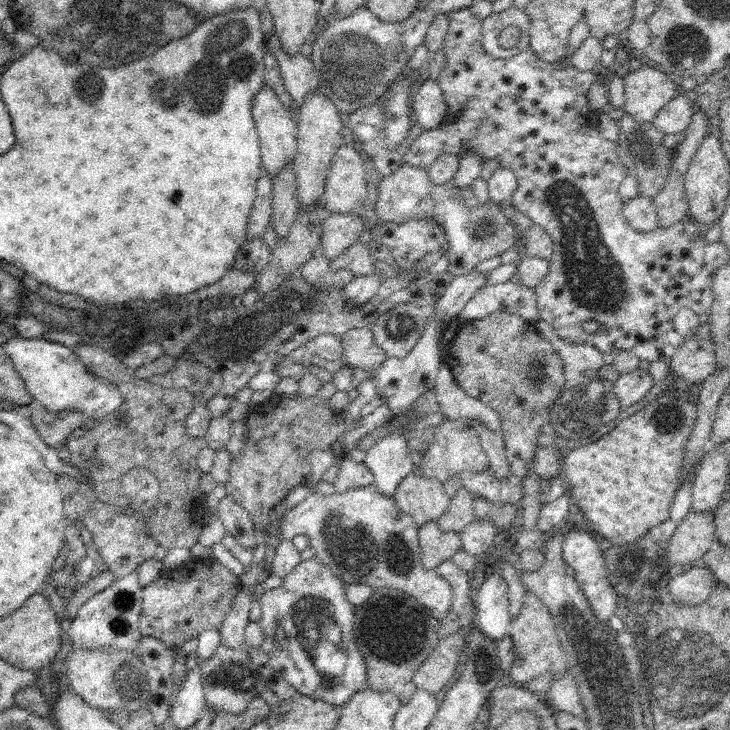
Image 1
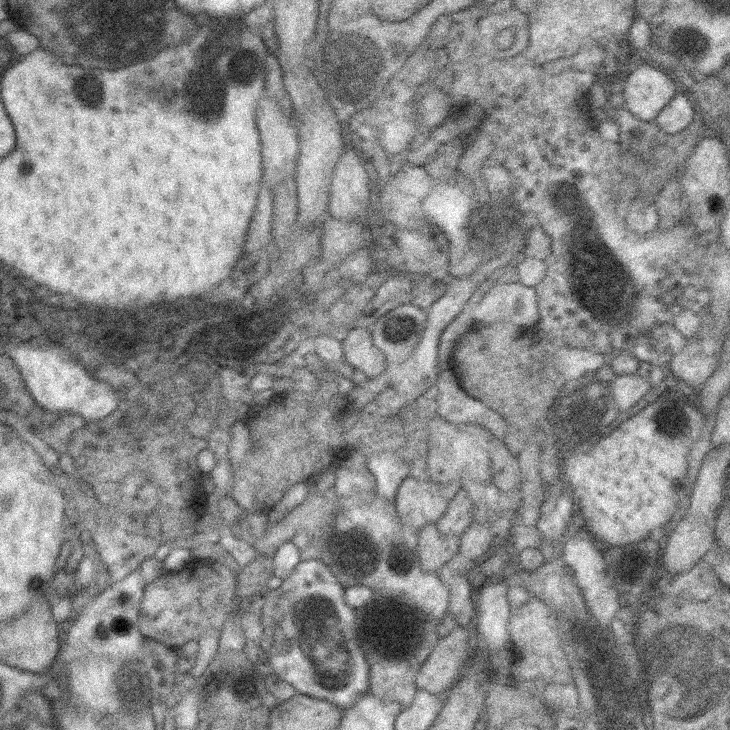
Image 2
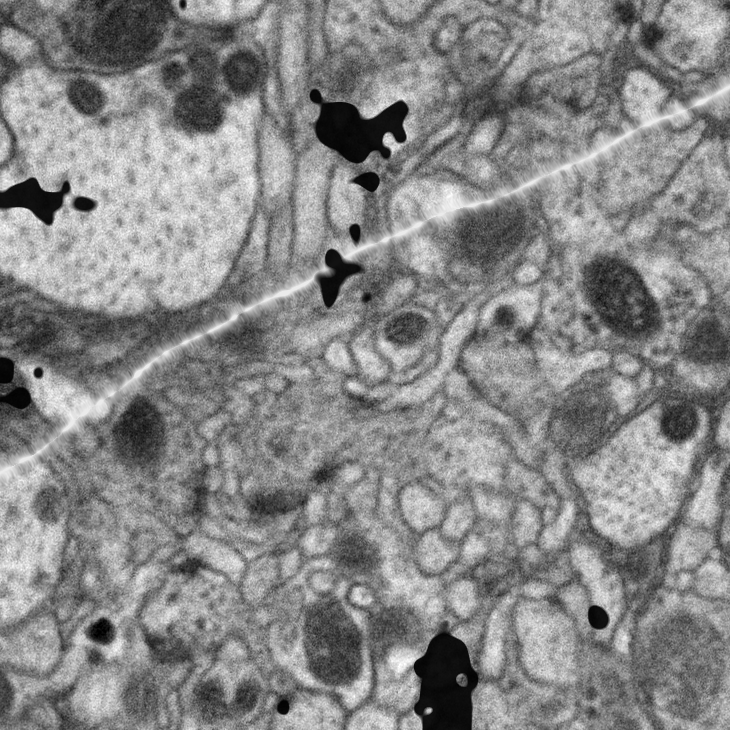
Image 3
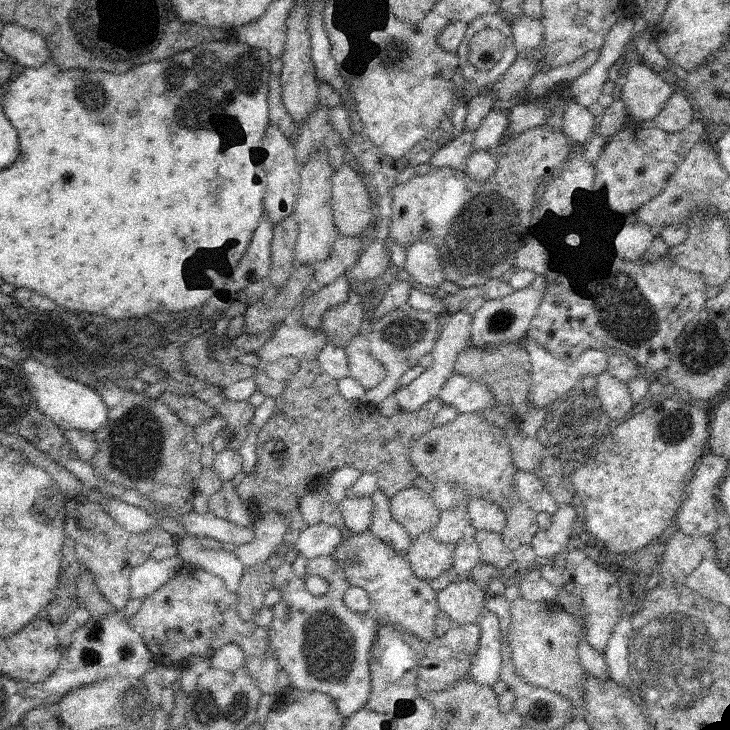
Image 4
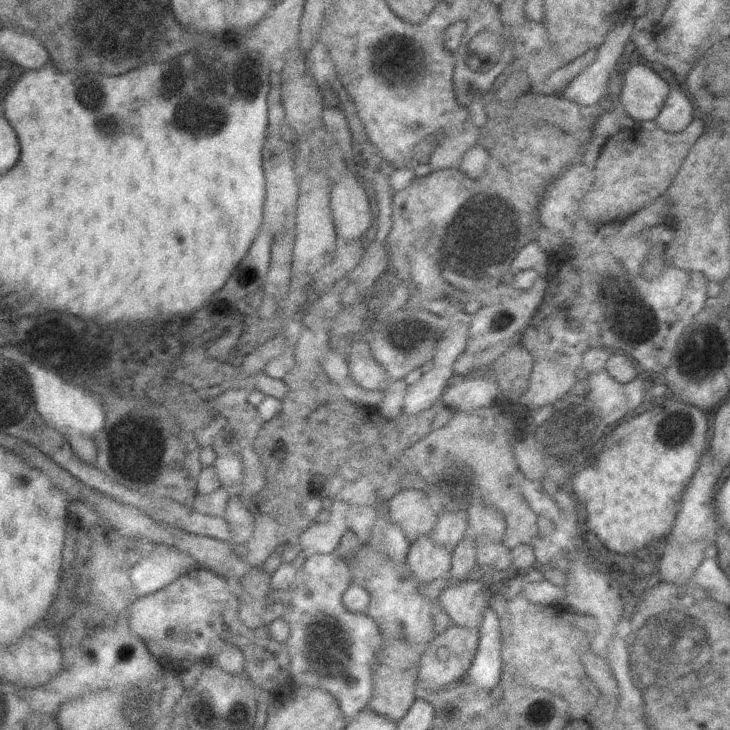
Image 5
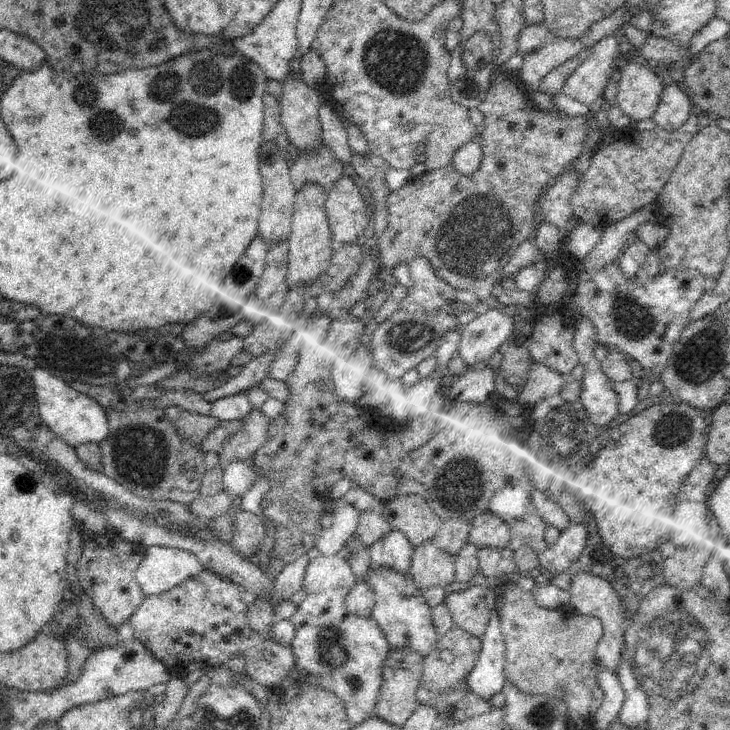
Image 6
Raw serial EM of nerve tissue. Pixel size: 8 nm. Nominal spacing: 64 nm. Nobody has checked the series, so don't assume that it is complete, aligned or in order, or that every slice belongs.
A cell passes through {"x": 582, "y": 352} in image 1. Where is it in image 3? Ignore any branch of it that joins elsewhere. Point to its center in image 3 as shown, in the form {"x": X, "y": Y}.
{"x": 561, "y": 373}

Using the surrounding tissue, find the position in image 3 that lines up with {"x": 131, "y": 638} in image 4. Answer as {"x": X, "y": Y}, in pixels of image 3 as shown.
{"x": 135, "y": 636}

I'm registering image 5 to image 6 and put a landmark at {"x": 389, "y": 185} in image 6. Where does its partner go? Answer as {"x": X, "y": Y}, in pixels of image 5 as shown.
{"x": 393, "y": 187}

